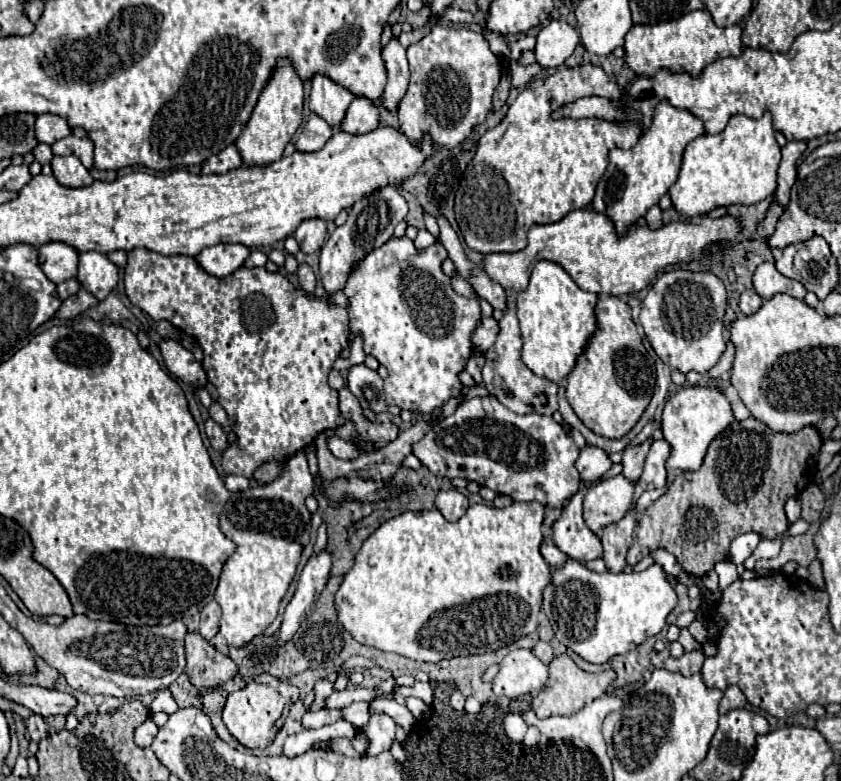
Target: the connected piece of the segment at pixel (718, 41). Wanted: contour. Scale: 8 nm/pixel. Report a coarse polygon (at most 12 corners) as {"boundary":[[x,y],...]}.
{"boundary":[[708,11],[634,25],[624,61],[636,77],[660,69],[698,77],[742,53],[738,25]]}

